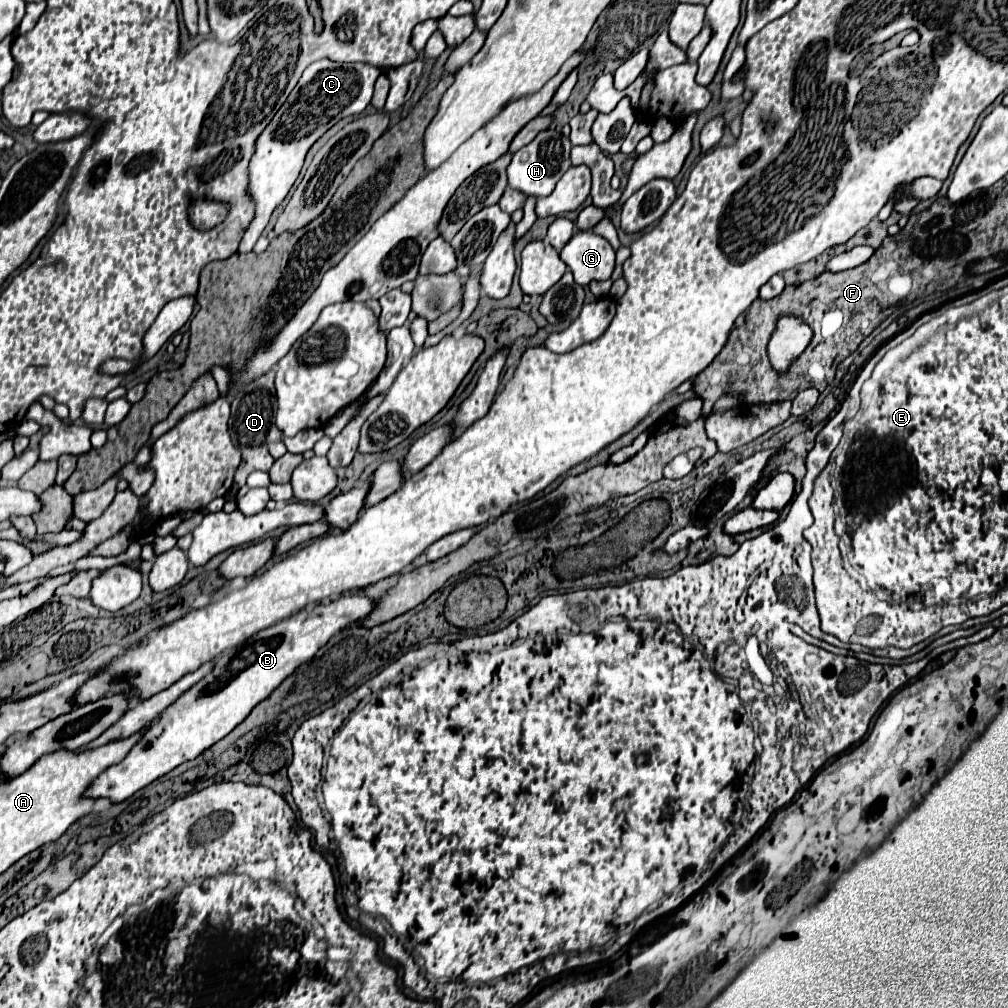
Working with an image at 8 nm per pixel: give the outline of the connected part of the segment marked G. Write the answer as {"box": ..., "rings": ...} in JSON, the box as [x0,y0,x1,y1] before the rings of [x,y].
{"box":[560,230,614,286],"rings":[[[576,230],[560,250],[560,258],[580,286],[588,286],[590,280],[608,280],[614,270],[614,248],[592,230]]]}

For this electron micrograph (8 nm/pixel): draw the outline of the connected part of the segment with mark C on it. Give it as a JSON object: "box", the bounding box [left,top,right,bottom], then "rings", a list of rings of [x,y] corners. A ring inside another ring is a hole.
{"box":[238,58,378,252],"rings":[[[328,58],[312,62],[296,88],[290,92],[288,100],[282,104],[284,120],[270,120],[270,124],[262,130],[256,140],[254,154],[248,164],[248,196],[256,206],[256,214],[246,228],[238,252],[250,252],[266,228],[274,208],[286,198],[294,180],[300,174],[302,162],[310,146],[340,118],[350,114],[360,114],[370,104],[374,82],[378,78],[378,70],[370,64],[340,64]]]}

